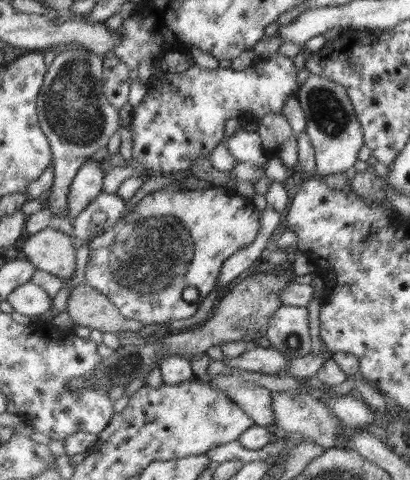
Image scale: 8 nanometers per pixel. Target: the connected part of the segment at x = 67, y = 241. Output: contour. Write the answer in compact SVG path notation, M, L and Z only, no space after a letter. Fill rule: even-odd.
M53 226L47 227L35 234L30 234L19 254L26 257L35 268L54 274L60 278L59 280L69 280L74 276L77 251L73 247L72 239L73 237L54 229Z

